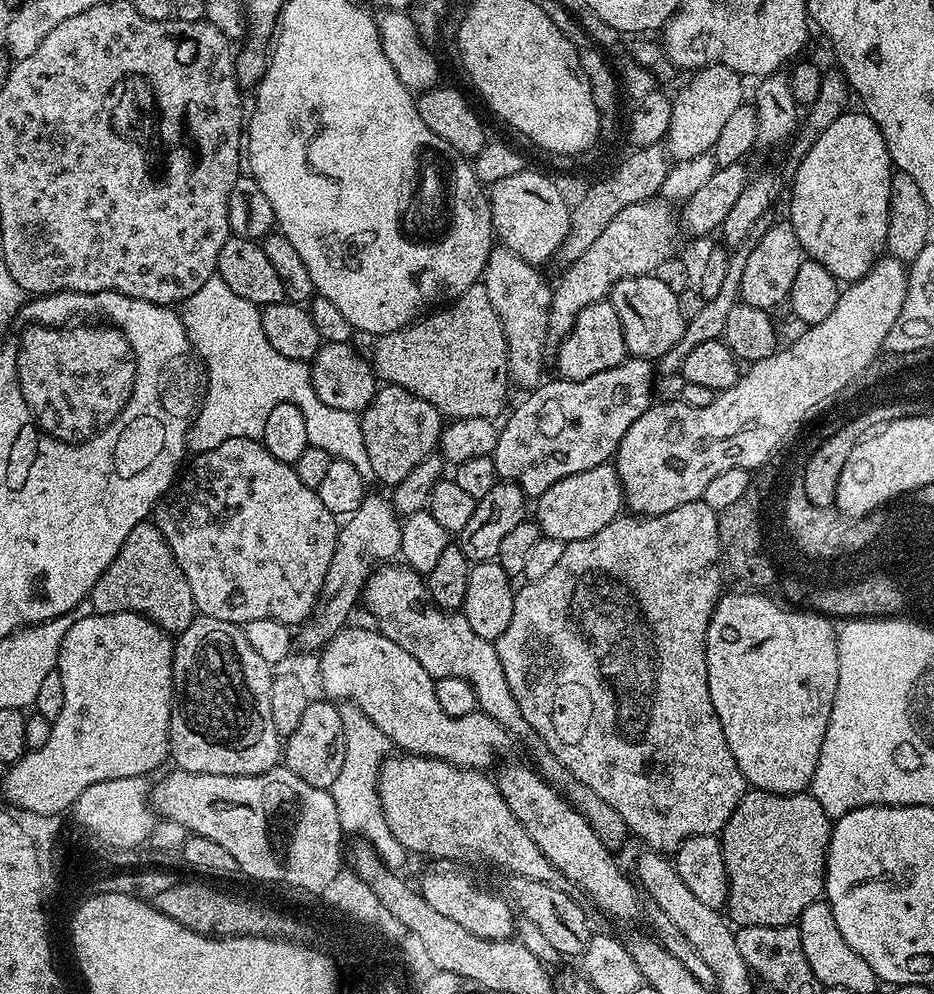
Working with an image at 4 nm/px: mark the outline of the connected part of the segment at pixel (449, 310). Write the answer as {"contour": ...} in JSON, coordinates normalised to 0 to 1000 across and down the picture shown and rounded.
{"contour":[[[517,284],[503,288],[503,292],[496,294],[487,304],[446,321],[434,330],[414,334],[401,346],[403,351],[396,357],[396,365],[404,379],[411,386],[430,388],[439,392],[439,396],[456,400],[456,404],[465,407],[472,420],[484,423],[520,421],[530,424],[531,418],[541,413],[540,405],[544,402],[544,390],[546,391],[542,336],[537,332],[535,318],[529,308],[525,308],[525,300]]]}

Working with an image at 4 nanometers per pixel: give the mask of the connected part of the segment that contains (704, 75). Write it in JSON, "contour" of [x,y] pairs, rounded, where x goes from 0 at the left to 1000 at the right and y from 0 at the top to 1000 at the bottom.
{"contour":[[[761,64],[755,68],[746,68],[741,76],[728,89],[728,94],[719,97],[719,114],[717,115],[717,127],[713,138],[713,152],[721,162],[738,161],[744,157],[756,157],[762,152],[762,148],[769,143],[769,135],[773,135],[773,127],[790,111],[792,105],[798,104],[798,81],[782,66]]]}

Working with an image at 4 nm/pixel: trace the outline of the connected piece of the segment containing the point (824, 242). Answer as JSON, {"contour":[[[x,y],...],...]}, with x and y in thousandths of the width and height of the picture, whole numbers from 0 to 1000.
{"contour":[[[905,111],[869,144],[864,155],[851,166],[852,182],[848,185],[846,224],[850,227],[850,235],[854,235],[860,257],[866,262],[880,264],[880,268],[884,268],[884,272],[889,272],[889,276],[893,276],[893,280],[900,284],[911,284],[926,278],[948,253],[953,183],[957,172],[942,128],[928,113],[912,112]]]}

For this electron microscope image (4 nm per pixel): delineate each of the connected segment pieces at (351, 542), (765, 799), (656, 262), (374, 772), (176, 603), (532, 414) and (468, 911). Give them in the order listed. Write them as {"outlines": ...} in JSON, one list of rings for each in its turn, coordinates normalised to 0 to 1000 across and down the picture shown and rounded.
{"outlines":[[[[398,497],[391,498],[388,509],[383,509],[383,513],[379,513],[379,517],[367,524],[360,536],[360,552],[353,561],[353,569],[343,595],[345,606],[339,607],[337,616],[320,633],[320,651],[322,648],[325,652],[346,653],[374,627],[373,619],[380,614],[381,608],[383,612],[390,588],[400,574],[398,559],[404,559],[407,565],[415,565],[427,556],[430,545],[428,529],[429,524],[420,512],[419,502],[411,500],[410,503]]],[[[813,795],[798,796],[774,837],[770,838],[779,880],[778,925],[794,934],[852,930],[859,915],[882,901],[882,873],[887,870],[891,830],[884,815],[880,815],[880,811],[876,811],[864,796],[852,797],[848,801],[833,801],[830,797]]],[[[699,199],[688,201],[686,205],[670,207],[670,211],[662,211],[657,215],[657,223],[640,235],[640,240],[623,256],[623,260],[616,262],[613,266],[607,267],[603,272],[604,279],[600,283],[594,283],[591,291],[591,307],[589,308],[589,324],[587,325],[587,346],[591,348],[600,347],[610,336],[619,316],[627,308],[636,304],[648,301],[654,295],[655,289],[666,280],[671,278],[693,278],[701,275],[702,270],[722,258],[724,249],[724,229],[726,233],[726,217],[719,214],[721,206],[716,202]]],[[[376,706],[363,709],[364,721],[366,722],[366,734],[370,746],[370,759],[366,767],[366,775],[362,783],[358,783],[354,791],[354,799],[358,803],[358,811],[362,811],[362,827],[367,831],[369,838],[381,839],[391,848],[397,850],[403,858],[410,863],[410,867],[416,873],[426,875],[430,873],[437,858],[422,839],[418,831],[413,829],[413,819],[409,819],[409,807],[407,806],[407,771],[416,764],[422,749],[405,730],[383,710]]],[[[151,525],[139,533],[126,557],[122,557],[122,565],[118,565],[109,581],[101,586],[96,603],[100,617],[146,616],[181,638],[197,636],[212,619],[208,598],[203,598],[203,586],[199,586],[195,569],[191,569],[178,541],[173,541],[163,525]]],[[[669,360],[662,368],[657,368],[653,372],[645,372],[645,376],[635,376],[633,380],[626,382],[584,381],[577,390],[569,391],[562,397],[565,399],[548,415],[546,415],[547,413],[543,415],[543,419],[545,418],[544,424],[534,428],[533,445],[526,458],[531,470],[532,480],[535,483],[547,483],[549,487],[561,494],[562,499],[577,501],[585,493],[589,493],[589,489],[593,489],[593,485],[602,485],[602,481],[610,481],[610,477],[623,477],[623,473],[636,473],[636,469],[652,466],[658,460],[664,443],[670,437],[670,433],[675,433],[675,429],[679,429],[679,425],[683,425],[683,421],[687,421],[687,416],[700,405],[700,399],[698,399],[698,370],[700,374],[699,363],[688,360]]],[[[463,865],[459,870],[450,881],[448,896],[457,909],[469,915],[469,920],[490,928],[490,932],[503,936],[503,940],[517,946],[543,946],[549,941],[550,913],[541,902],[540,906],[537,902],[521,897],[499,874],[493,873],[497,871],[491,868],[483,865]]]]}

